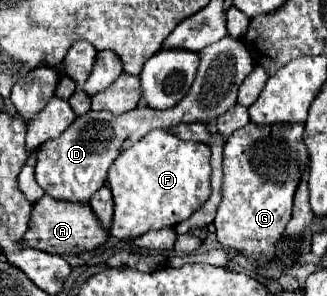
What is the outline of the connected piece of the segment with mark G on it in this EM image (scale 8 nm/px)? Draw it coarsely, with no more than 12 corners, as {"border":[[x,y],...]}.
{"border":[[303,124],[225,144],[223,248],[273,260],[309,162]]}

